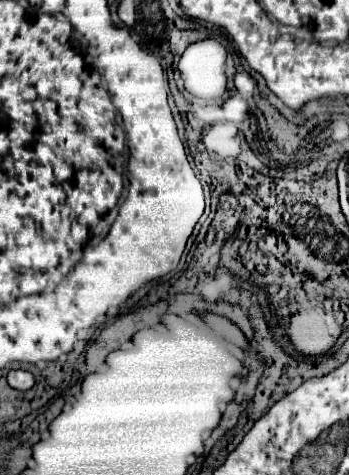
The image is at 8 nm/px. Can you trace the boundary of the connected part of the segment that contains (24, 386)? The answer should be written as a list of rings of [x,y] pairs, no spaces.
[[[9,371],[9,375],[7,375],[7,383],[13,387],[13,389],[17,389],[17,391],[27,391],[27,389],[31,389],[33,387],[33,375],[29,373],[29,371]]]

